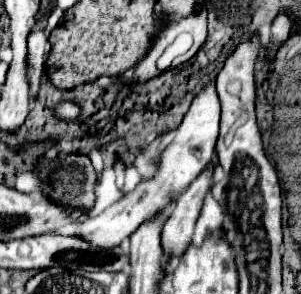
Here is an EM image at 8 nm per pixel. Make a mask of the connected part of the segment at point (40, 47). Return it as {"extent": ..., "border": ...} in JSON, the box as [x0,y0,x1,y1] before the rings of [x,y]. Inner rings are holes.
{"extent":[28,19,48,99],"border":[[[38,19],[36,27],[32,29],[32,39],[28,39],[28,59],[32,59],[32,65],[28,65],[30,99],[36,97],[38,85],[40,85],[40,75],[44,71],[44,47],[48,41],[48,35],[44,33],[44,29],[46,29],[46,19]]]}

